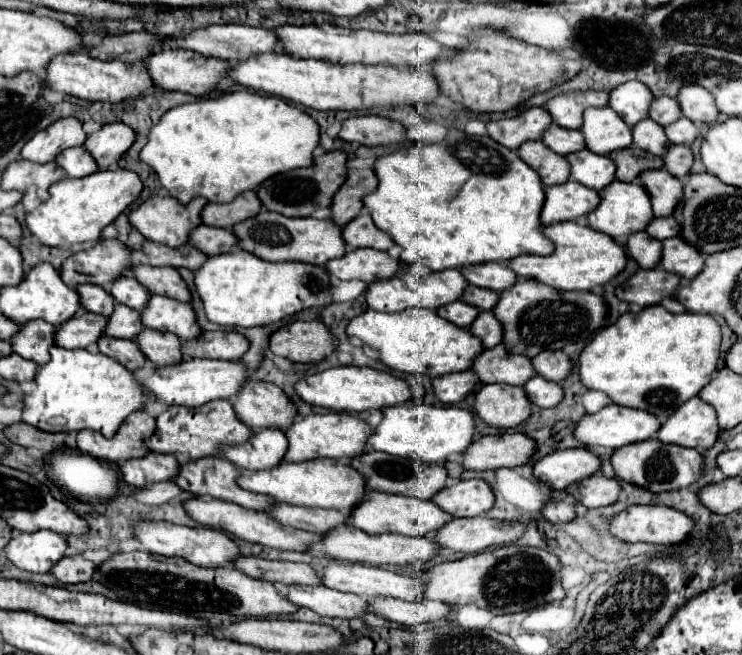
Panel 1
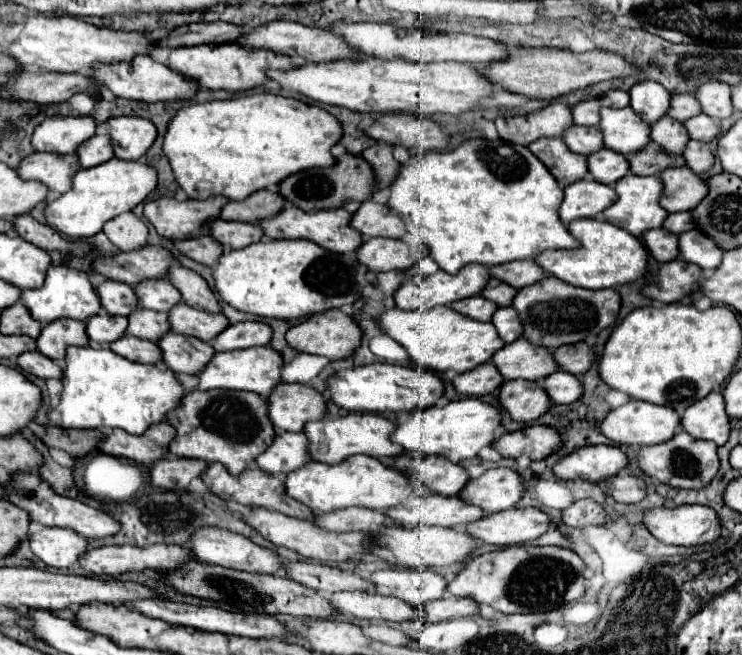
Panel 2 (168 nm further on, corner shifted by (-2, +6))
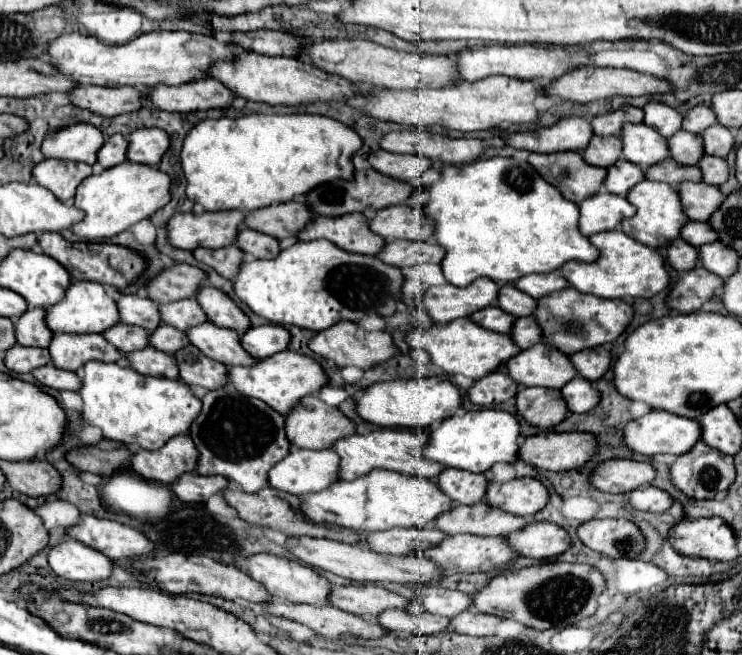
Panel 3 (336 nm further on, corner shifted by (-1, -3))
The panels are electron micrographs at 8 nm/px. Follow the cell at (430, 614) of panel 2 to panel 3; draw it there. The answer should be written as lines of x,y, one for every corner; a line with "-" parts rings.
475,609
463,611
451,619
453,631
465,633
471,637
491,637
491,635
495,635
495,629
499,623
501,623
501,617
479,613

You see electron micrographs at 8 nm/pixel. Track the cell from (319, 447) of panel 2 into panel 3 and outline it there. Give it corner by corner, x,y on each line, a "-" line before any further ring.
377,429
365,435
351,435
333,445
333,451
341,457
341,471
339,477
343,481
353,481
361,475
367,475
373,469
389,469
399,473
411,473
427,479
435,479
445,467
417,455
421,447
429,443
429,435
425,431
411,431
411,429

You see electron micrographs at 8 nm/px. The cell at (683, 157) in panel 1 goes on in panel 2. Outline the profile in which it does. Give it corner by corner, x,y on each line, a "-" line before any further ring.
690,140
686,144
686,150
682,152
682,156
686,160
686,166
690,170
694,170
696,174
706,172
714,162
714,154
712,154
710,144
704,144
704,142
698,142
698,140

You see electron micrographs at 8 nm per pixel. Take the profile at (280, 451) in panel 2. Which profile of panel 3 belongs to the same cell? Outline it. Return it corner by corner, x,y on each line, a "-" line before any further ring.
293,447
291,453
269,471
269,485
291,495
307,495
331,487
339,479
337,455
331,449
307,451

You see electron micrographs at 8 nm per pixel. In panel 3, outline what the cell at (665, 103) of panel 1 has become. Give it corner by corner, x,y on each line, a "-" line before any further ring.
693,107
685,117
683,117
683,129
689,131
689,133
701,133
705,131
707,127
715,125
717,123
717,117
713,115
713,109
711,107

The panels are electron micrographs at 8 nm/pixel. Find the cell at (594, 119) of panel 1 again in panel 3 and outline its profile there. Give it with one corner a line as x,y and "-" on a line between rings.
625,123
621,141
623,141
623,157
643,169
657,165
669,157
667,139
645,123
639,125

